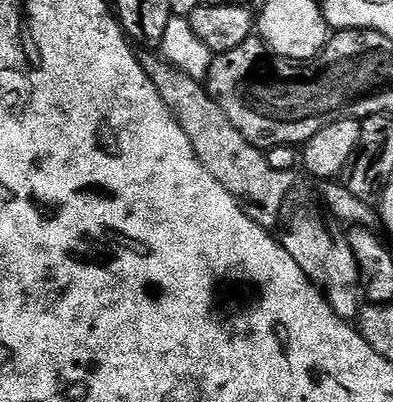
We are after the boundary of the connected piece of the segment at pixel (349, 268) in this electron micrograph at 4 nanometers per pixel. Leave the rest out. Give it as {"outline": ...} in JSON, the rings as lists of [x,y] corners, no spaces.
{"outline":[[[308,207],[301,211],[290,211],[282,219],[284,232],[279,232],[280,244],[284,246],[286,253],[290,253],[290,257],[294,257],[294,262],[301,267],[302,273],[306,273],[306,277],[310,277],[310,281],[323,291],[334,313],[338,313],[338,317],[343,319],[355,320],[366,296],[364,285],[360,282],[358,261],[347,238],[335,239],[331,229],[324,224],[323,217],[315,215]]]}

